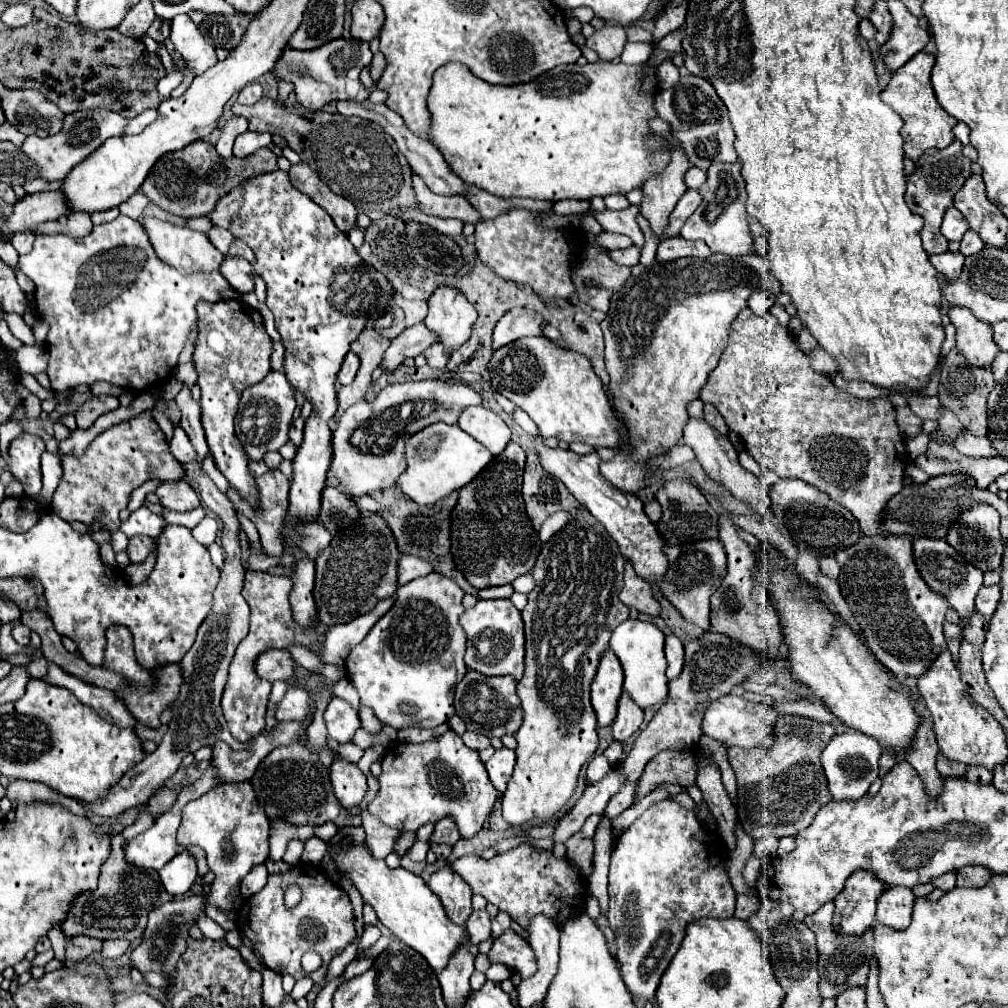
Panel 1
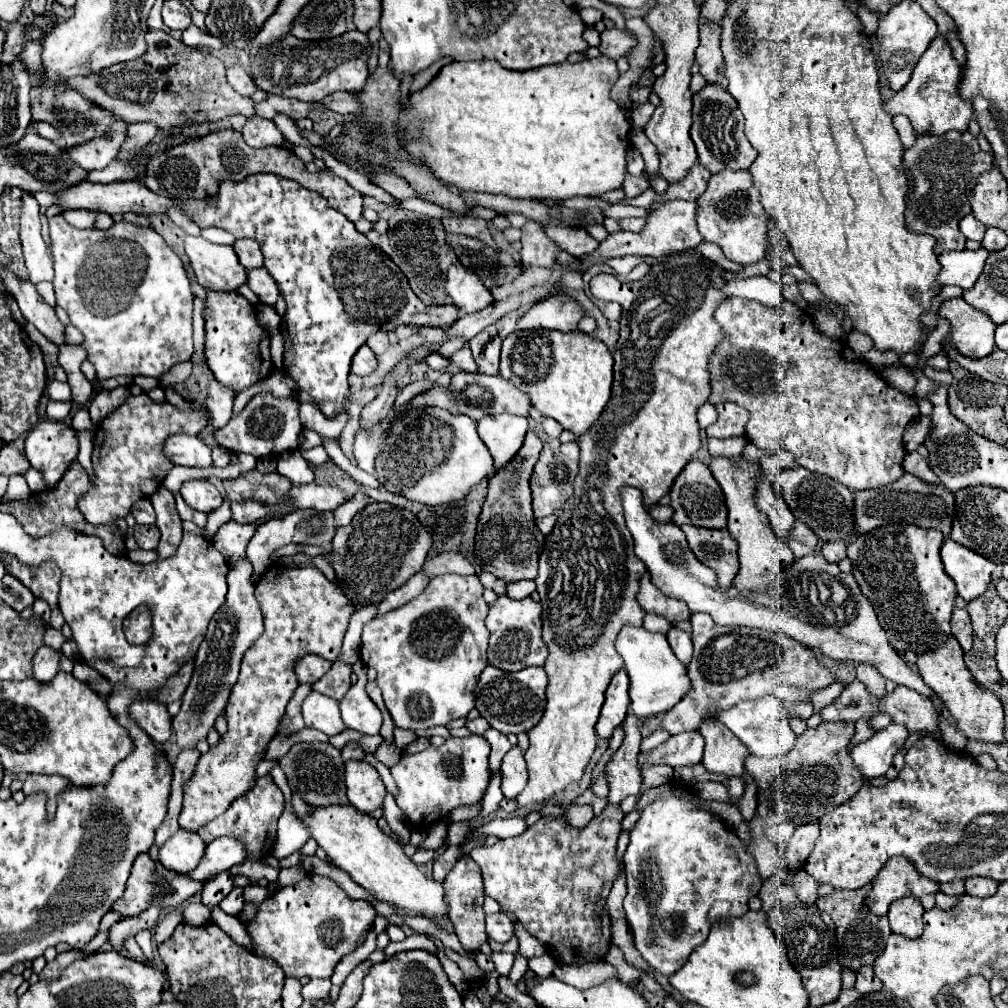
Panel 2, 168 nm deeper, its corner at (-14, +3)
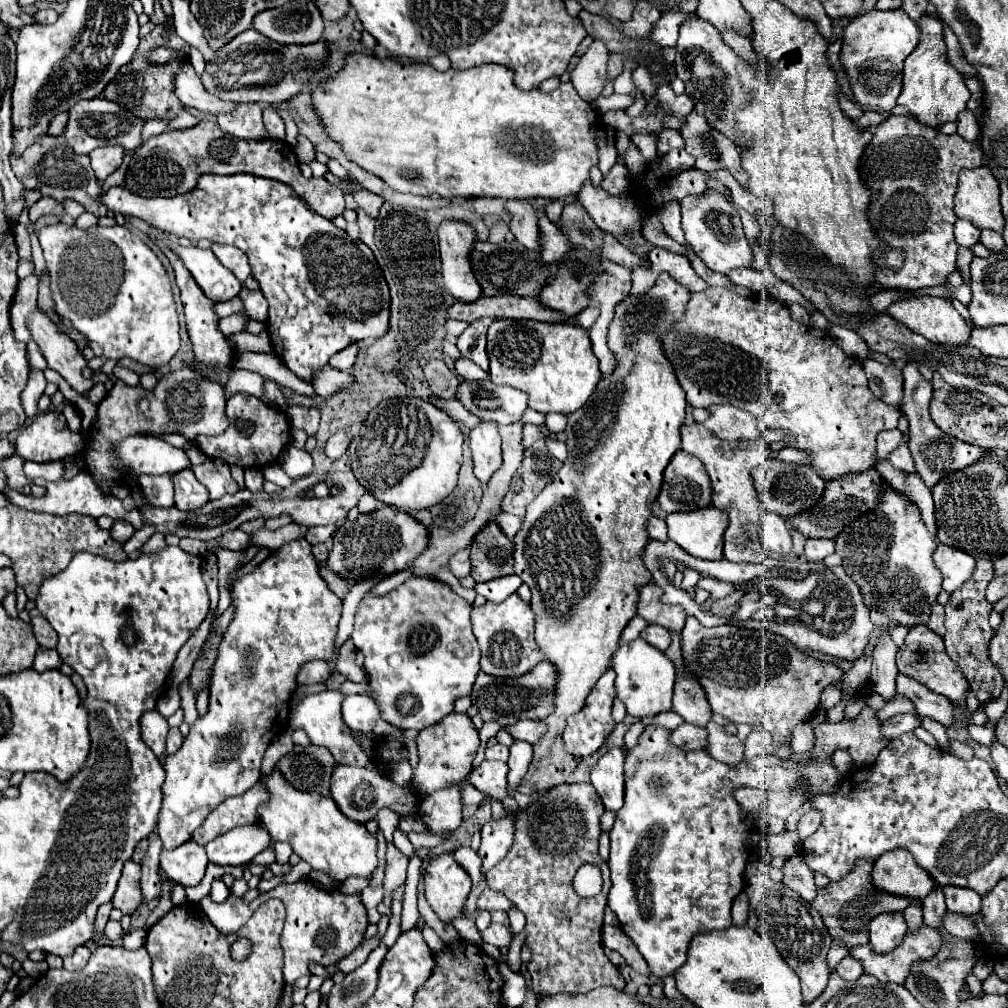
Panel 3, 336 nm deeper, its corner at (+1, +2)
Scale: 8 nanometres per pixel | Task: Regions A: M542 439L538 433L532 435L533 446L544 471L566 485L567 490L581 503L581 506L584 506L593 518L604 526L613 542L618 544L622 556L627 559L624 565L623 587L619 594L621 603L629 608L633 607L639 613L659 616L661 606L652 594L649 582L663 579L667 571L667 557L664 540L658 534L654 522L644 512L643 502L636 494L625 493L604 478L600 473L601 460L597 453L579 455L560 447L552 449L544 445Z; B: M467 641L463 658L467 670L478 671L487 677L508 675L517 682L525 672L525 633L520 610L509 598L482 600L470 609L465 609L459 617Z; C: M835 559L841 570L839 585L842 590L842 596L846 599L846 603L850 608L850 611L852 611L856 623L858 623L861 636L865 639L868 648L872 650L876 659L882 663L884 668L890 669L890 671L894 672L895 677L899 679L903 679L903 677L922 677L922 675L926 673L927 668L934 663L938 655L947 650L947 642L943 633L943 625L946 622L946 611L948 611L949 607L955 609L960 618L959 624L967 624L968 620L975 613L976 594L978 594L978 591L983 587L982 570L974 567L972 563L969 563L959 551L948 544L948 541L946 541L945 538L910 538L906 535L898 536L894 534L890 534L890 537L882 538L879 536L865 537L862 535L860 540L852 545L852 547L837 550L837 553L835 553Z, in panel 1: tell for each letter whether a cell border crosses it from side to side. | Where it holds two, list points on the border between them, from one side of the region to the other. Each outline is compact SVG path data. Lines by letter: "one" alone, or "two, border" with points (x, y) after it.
A: two, border (627, 560), (631, 563), (633, 570), (648, 582)
B: one
C: two, border (911, 538), (913, 563), (917, 572), (932, 590), (938, 592), (945, 599), (949, 606)

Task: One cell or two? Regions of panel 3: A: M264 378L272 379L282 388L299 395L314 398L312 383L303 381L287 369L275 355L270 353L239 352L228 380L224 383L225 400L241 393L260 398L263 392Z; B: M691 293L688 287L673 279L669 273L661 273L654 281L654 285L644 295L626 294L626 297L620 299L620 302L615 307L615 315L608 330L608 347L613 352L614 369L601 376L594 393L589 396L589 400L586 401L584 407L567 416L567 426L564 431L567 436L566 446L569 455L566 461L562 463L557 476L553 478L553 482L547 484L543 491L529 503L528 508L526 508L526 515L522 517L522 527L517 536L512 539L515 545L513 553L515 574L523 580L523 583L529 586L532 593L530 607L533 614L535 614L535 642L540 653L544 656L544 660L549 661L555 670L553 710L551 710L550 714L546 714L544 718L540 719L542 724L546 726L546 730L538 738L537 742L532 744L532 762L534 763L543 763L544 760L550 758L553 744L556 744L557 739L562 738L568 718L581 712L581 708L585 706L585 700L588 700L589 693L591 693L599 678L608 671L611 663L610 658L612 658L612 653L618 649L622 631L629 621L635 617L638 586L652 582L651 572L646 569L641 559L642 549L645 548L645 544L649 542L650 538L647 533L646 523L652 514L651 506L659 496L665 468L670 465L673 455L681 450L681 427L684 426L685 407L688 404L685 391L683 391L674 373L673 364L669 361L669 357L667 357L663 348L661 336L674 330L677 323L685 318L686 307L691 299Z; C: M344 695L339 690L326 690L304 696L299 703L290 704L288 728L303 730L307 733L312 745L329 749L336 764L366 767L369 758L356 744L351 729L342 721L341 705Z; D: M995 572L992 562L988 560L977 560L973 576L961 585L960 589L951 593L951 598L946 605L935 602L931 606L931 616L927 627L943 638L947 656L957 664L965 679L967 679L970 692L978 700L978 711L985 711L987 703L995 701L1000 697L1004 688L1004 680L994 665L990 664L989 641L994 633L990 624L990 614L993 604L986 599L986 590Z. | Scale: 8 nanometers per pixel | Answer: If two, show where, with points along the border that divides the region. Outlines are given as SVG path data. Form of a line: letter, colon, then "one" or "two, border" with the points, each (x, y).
A: two, border (233, 367), (245, 368), (264, 377)
B: one
C: one
D: two, border (944, 606), (944, 622), (944, 637)

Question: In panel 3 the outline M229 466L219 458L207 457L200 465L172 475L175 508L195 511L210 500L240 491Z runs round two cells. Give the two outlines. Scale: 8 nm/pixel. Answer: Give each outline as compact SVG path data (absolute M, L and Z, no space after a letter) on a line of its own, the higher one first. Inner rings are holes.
M207 457L200 465L192 467L197 481L206 487L210 500L240 491L239 485L231 477L229 466L219 458Z
M192 468L172 475L172 481L174 483L174 506L176 509L195 511L210 501L206 487L197 481Z

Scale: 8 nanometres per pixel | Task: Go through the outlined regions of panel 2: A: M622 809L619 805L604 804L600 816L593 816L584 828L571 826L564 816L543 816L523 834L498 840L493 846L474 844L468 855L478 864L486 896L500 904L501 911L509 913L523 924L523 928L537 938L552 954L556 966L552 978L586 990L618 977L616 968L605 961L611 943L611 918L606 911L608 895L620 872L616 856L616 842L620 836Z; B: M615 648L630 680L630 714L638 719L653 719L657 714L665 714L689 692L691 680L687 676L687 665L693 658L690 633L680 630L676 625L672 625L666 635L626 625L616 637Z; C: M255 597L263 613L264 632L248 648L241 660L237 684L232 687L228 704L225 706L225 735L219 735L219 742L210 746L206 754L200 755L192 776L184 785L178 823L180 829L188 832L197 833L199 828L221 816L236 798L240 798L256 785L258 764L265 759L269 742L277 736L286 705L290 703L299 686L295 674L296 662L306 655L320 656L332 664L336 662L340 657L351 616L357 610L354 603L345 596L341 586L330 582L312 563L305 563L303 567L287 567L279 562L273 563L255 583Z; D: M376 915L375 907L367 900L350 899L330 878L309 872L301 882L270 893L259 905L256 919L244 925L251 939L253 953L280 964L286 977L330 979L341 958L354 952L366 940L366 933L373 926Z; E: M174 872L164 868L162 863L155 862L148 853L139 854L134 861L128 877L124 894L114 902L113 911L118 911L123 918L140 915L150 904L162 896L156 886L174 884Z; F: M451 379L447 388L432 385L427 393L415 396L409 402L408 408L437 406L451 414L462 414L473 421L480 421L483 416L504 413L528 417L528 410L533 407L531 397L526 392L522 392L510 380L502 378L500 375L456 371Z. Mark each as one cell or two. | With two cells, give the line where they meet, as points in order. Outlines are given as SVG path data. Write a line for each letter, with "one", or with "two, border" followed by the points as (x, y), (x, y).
A: two, border (604, 960), (596, 962), (587, 961), (578, 965), (556, 961)
B: two, border (665, 635), (673, 653), (686, 666)
C: one
D: one
E: one
F: one

